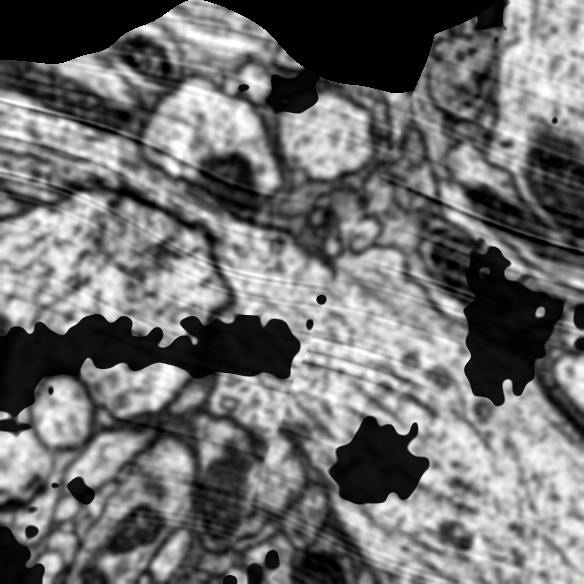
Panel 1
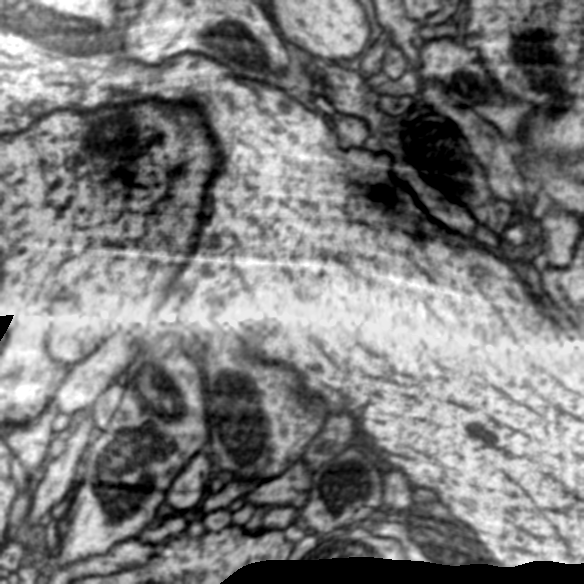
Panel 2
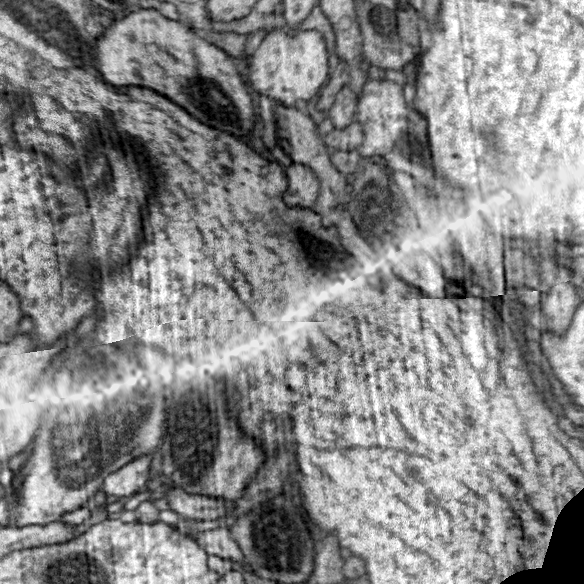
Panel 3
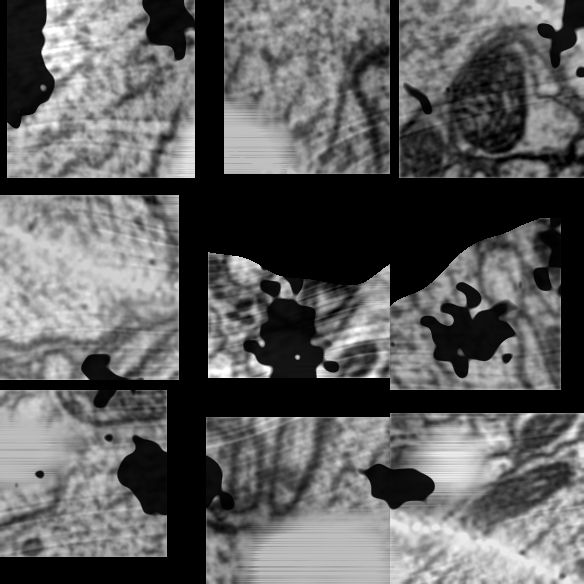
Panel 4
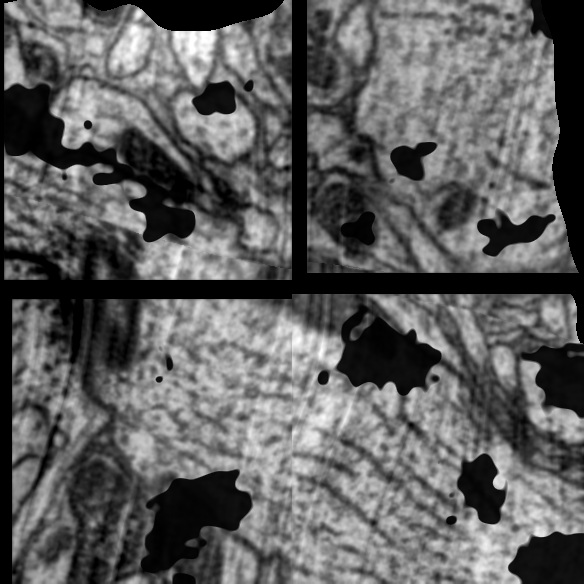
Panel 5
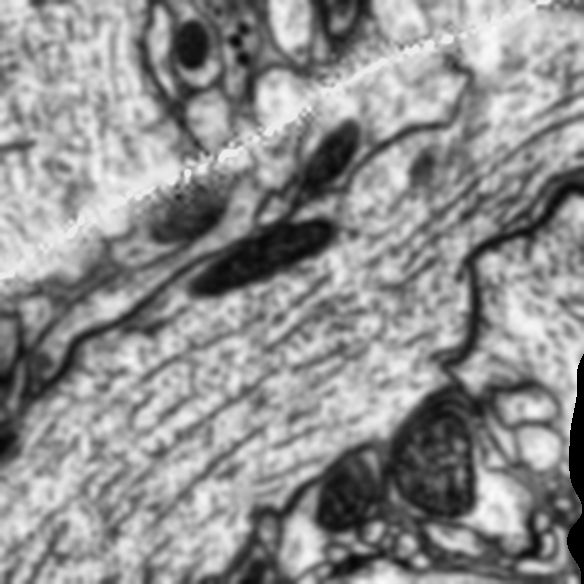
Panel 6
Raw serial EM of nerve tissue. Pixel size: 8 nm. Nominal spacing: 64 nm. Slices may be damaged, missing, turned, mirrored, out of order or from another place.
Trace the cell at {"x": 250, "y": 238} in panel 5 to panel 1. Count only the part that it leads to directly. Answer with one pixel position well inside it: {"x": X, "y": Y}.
{"x": 363, "y": 231}

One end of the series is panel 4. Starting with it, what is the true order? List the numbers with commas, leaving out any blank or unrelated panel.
4, 6, 5, 3, 2, 1

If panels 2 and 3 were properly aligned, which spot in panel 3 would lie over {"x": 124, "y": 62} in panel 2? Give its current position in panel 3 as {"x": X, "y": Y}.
{"x": 80, "y": 63}

